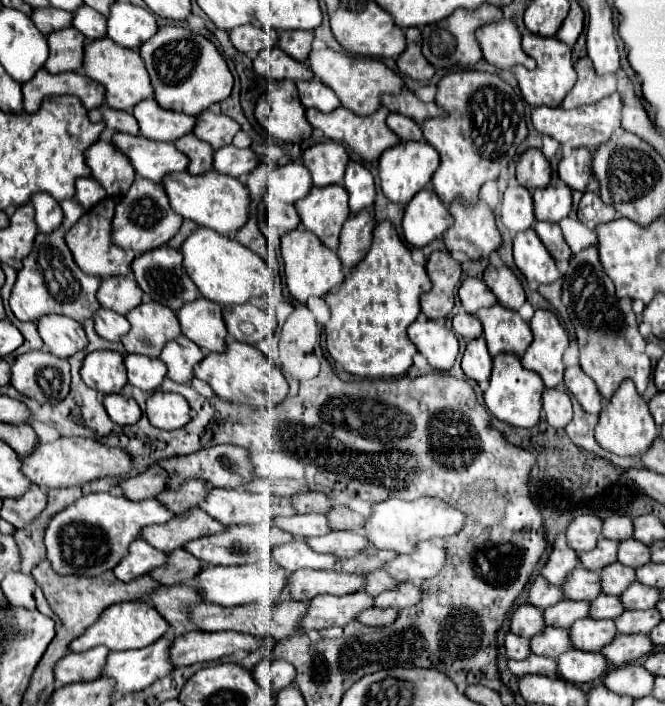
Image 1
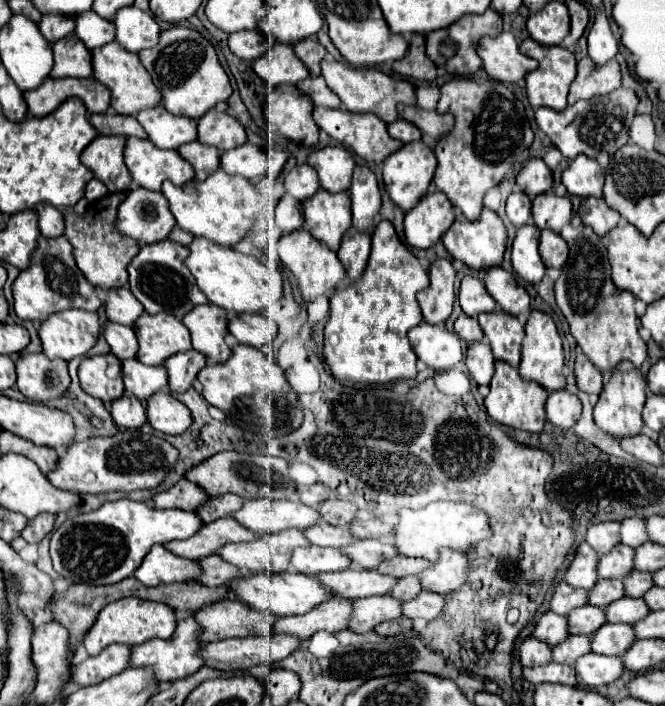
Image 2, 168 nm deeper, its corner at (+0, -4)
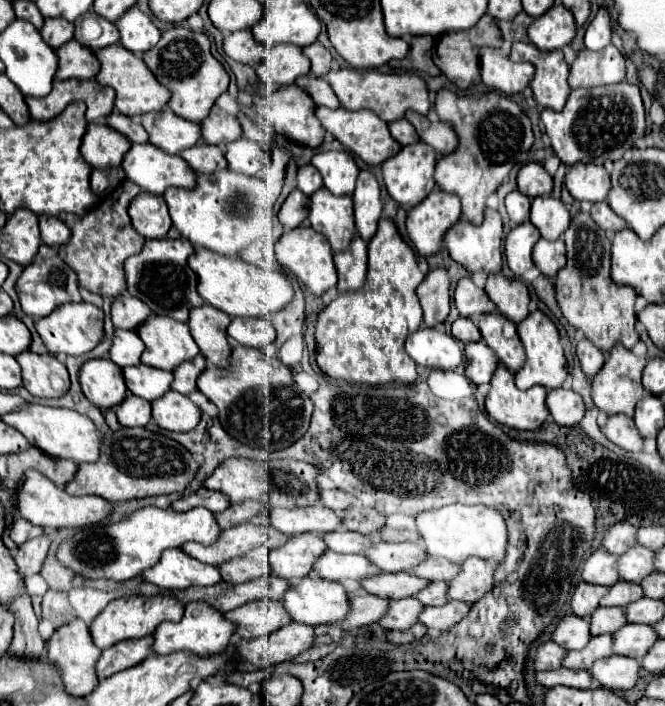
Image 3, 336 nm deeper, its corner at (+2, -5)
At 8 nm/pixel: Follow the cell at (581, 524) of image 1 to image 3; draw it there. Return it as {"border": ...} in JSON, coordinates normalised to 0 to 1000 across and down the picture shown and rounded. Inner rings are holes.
{"border":[[[929,739],[923,745],[917,745],[917,751],[911,754],[905,773],[920,782],[920,785],[938,785],[947,773],[956,773],[956,745],[944,742],[944,739]]]}

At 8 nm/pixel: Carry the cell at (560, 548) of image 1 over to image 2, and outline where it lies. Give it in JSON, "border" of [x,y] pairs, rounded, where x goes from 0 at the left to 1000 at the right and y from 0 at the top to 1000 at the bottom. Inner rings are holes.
{"border":[[[872,769],[857,803],[848,812],[848,823],[860,831],[890,834],[896,826],[896,795],[899,783],[884,769]]]}

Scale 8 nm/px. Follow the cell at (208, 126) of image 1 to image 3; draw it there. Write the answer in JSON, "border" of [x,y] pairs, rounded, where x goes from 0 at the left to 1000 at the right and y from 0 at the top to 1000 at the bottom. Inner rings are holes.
{"border":[[[328,150],[319,153],[313,167],[301,176],[304,178],[304,198],[322,207],[337,210],[340,204],[358,198],[364,193],[364,181],[355,164],[331,156]]]}

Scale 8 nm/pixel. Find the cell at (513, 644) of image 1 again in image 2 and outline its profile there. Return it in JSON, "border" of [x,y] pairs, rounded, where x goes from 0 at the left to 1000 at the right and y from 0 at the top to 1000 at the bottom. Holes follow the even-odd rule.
{"border":[[[791,902],[782,911],[782,939],[788,945],[827,939],[827,914],[815,911],[815,908],[803,905],[803,902]]]}

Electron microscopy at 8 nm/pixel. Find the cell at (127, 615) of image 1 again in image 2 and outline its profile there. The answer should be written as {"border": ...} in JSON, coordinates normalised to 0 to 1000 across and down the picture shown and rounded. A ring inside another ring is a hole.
{"border":[[[195,846],[195,848],[171,851],[153,863],[144,882],[126,902],[126,916],[129,916],[132,928],[147,928],[159,914],[168,914],[168,911],[186,911],[186,914],[198,916],[198,914],[211,914],[211,911],[220,911],[235,902],[253,905],[253,902],[259,902],[262,891],[265,891],[265,877],[262,877],[262,865],[253,863],[253,857]]]}

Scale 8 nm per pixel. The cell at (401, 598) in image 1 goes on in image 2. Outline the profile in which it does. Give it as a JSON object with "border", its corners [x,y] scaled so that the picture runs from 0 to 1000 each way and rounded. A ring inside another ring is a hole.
{"border":[[[635,837],[626,848],[617,851],[605,851],[605,871],[623,877],[623,874],[635,874],[635,877],[653,877],[656,871],[662,871],[668,860],[668,846],[647,840],[647,837]]]}

